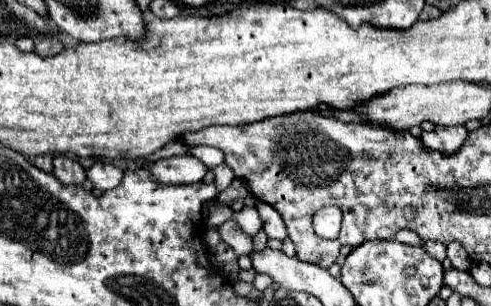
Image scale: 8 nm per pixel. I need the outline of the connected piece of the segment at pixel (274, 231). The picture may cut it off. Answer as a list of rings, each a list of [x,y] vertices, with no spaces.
[[[258,200],[256,210],[260,212],[260,218],[262,218],[262,224],[264,224],[264,232],[266,232],[270,238],[276,238],[276,240],[286,240],[286,238],[288,238],[284,220],[280,218],[280,214],[278,214],[272,206],[268,206],[266,202]]]

